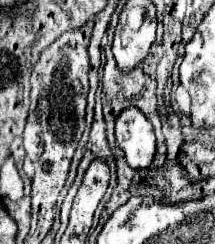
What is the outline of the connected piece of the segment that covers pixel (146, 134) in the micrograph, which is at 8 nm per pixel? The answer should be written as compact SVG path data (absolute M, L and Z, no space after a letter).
M126 108L116 120L116 140L126 154L130 168L148 168L156 154L156 134L152 122L140 108Z

